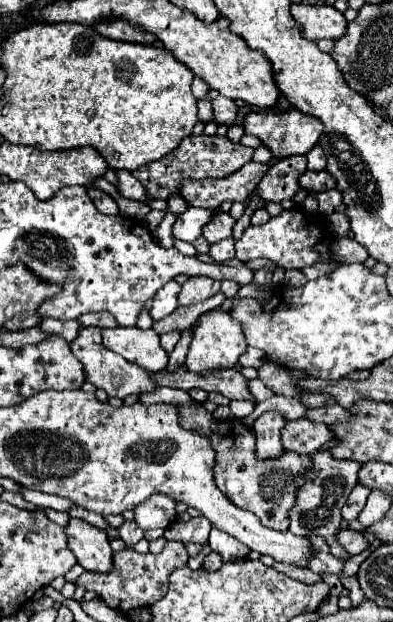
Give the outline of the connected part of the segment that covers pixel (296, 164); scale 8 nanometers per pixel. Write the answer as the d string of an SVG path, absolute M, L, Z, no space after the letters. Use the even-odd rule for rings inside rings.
M301 155L281 159L271 165L253 195L257 195L263 203L281 203L285 199L293 199L293 195L301 189L299 177L305 173L305 169L307 159Z

